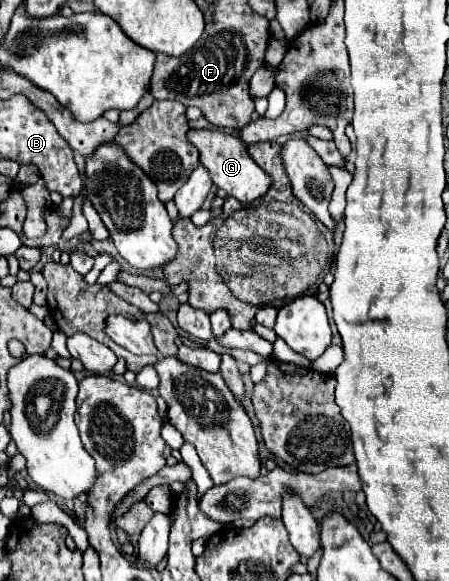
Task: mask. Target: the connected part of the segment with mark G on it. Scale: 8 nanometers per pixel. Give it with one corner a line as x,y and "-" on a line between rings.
191,129
187,137
197,147
199,161
209,169
215,187
223,189
241,203
251,203
255,199
261,199
269,191
271,177
253,161
253,157
247,153
247,145
239,141
235,135
211,129

